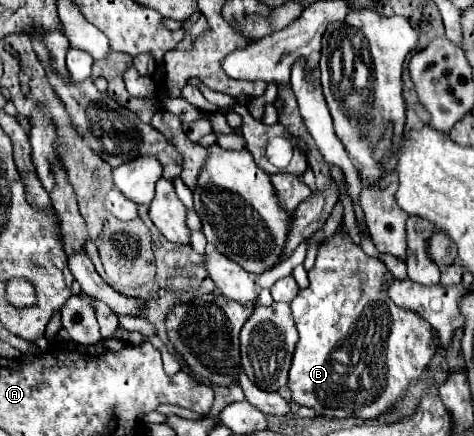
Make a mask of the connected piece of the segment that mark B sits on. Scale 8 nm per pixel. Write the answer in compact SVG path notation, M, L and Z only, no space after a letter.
M341 228L319 246L315 266L309 270L309 286L299 290L297 298L291 302L291 312L299 332L299 342L289 370L293 402L309 406L321 416L357 416L363 420L377 420L387 416L395 404L405 398L407 388L423 378L437 350L433 342L433 328L419 318L417 312L397 306L387 296L393 280L395 278L387 270L385 262L367 256L361 246L351 240L349 232Z

